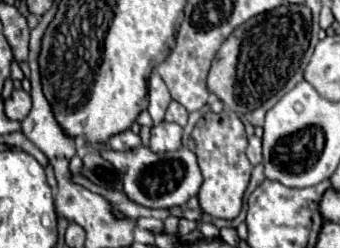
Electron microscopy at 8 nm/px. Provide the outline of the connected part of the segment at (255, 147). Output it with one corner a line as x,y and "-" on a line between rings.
252,137
252,139
248,141
248,151
246,151
246,155
248,155
248,159
250,159
252,165
262,163
262,139

